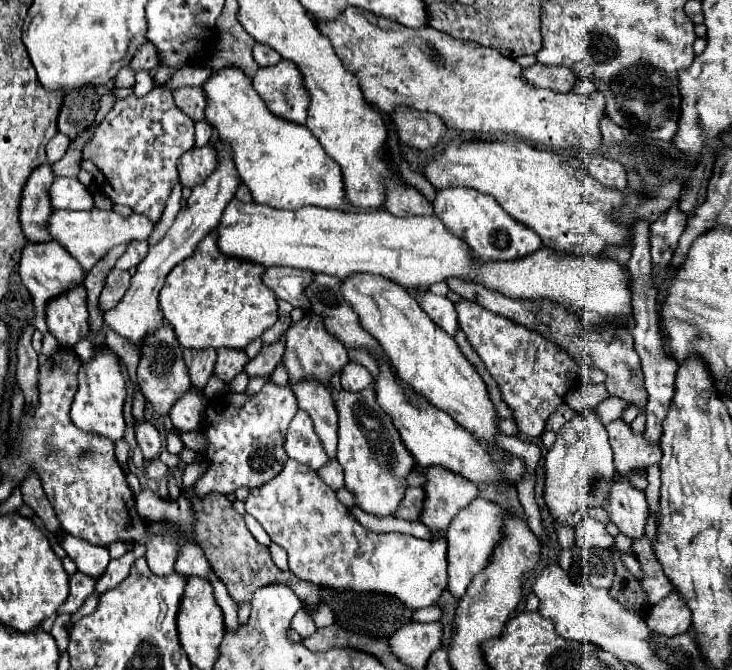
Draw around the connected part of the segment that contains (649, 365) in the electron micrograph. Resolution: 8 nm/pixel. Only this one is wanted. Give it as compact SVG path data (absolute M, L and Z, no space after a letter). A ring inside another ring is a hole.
M638 220L636 226L632 226L632 240L634 240L634 250L632 258L628 262L630 270L630 290L634 294L632 298L632 312L636 326L632 330L634 336L634 348L640 356L642 362L642 372L646 378L646 390L648 390L648 404L646 404L646 430L644 438L650 444L658 444L662 436L662 420L666 416L668 404L674 394L674 376L678 370L678 362L670 356L664 354L662 348L662 336L660 336L660 322L658 322L658 312L656 312L656 288L654 288L654 278L652 278L652 262L650 262L650 240L648 240L648 222Z

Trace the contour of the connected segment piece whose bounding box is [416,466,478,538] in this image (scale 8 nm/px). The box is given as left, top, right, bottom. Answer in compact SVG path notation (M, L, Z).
M440 466L416 468L426 474L426 502L420 522L424 522L432 536L438 538L440 532L448 528L452 518L478 496L478 488L464 476Z

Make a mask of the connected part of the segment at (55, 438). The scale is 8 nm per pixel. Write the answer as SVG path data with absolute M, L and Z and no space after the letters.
M62 348L56 350L44 364L40 364L38 406L22 412L18 438L14 440L14 446L8 448L8 454L2 458L2 466L4 466L4 460L16 460L16 472L26 476L28 470L34 470L38 474L42 488L44 488L56 516L68 534L72 534L76 538L84 538L96 546L108 546L116 540L146 542L146 560L148 560L150 570L158 576L170 574L170 572L174 572L178 546L170 536L150 536L144 520L128 508L128 500L134 500L134 494L132 494L132 490L128 494L126 474L122 472L122 468L118 466L118 462L114 458L114 444L108 438L98 438L98 434L84 434L70 420L70 404L78 390L78 370L80 370L78 356L72 350L62 350Z

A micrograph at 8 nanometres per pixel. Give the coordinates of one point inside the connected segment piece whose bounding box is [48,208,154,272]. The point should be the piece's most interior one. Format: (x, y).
(87, 236)

